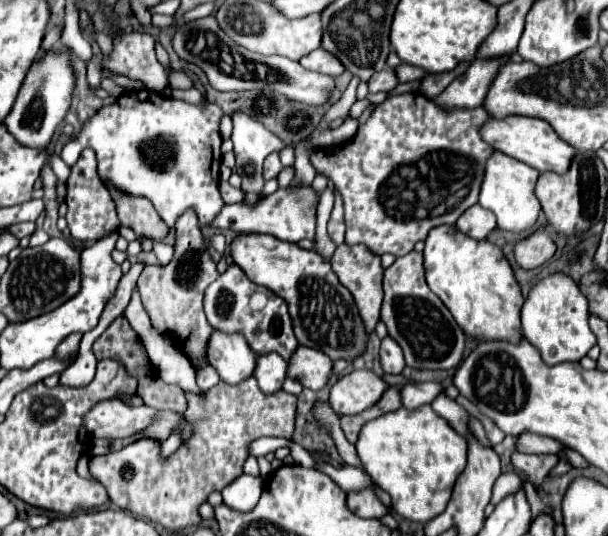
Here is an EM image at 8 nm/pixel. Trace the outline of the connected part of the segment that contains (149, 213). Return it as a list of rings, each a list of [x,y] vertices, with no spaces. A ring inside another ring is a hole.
[[[108,185],[108,191],[116,203],[118,219],[122,225],[128,225],[136,235],[146,235],[150,239],[162,239],[168,233],[168,227],[162,223],[160,215],[154,211],[154,205],[148,199],[138,195],[124,195],[124,191],[114,191],[114,185]]]

